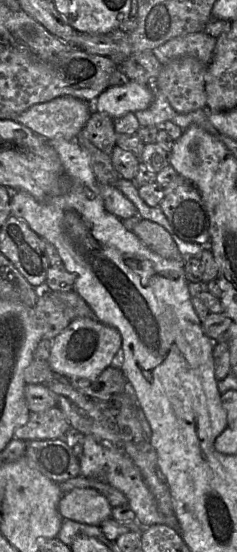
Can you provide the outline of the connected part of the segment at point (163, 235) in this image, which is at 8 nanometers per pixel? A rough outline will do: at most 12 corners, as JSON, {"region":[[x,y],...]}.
{"region":[[141,218],[132,232],[163,258],[181,260],[170,233]]}

